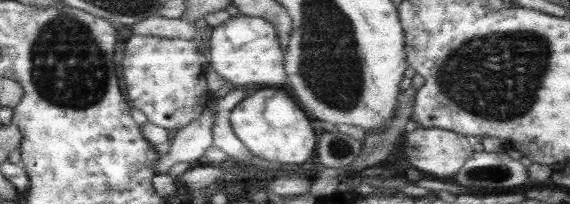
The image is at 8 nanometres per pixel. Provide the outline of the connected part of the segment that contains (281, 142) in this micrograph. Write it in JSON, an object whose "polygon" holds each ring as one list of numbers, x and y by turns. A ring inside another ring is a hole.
{"polygon":[[263,87,248,94,230,111,230,123,239,140,255,156,273,164,301,164,316,150,315,129,307,114,285,90]]}

